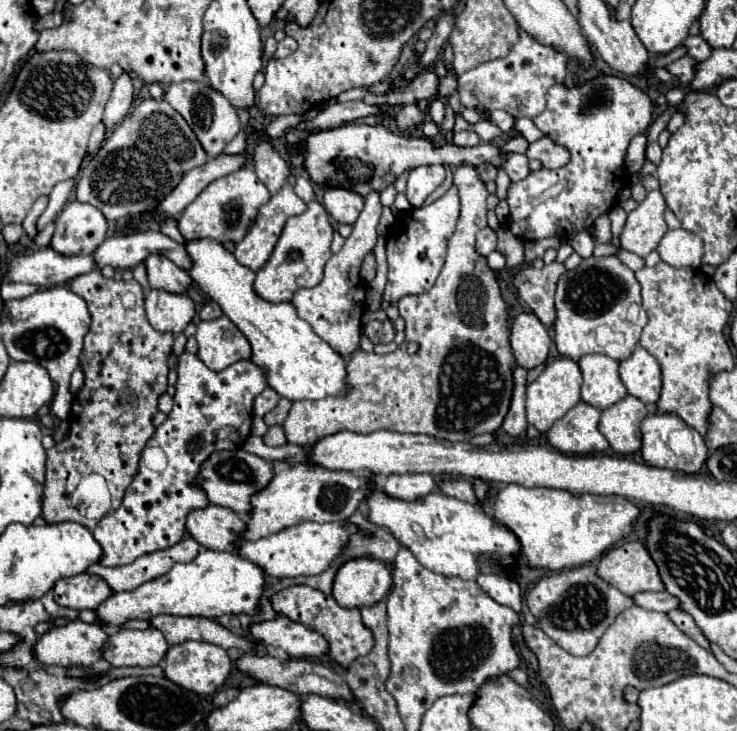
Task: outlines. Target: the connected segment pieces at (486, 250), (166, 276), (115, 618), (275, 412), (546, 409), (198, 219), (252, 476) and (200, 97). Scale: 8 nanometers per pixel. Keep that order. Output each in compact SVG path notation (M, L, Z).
M483 228L479 234L477 234L477 252L481 256L489 256L497 246L497 232L493 228Z
M161 254L149 256L145 260L145 266L149 286L155 290L169 290L171 294L187 294L189 288L193 286L191 276Z
M201 548L193 562L179 562L167 574L141 584L131 592L117 592L97 608L99 624L123 626L129 620L151 620L159 614L173 616L205 616L221 614L257 614L257 600L263 592L263 570L233 552L217 552Z
M281 398L279 400L279 404L269 412L269 414L265 414L265 424L267 426L273 426L273 424L283 424L283 420L287 418L287 412L289 412L289 408L291 408L291 400L287 400L287 398Z
M557 358L545 366L535 382L527 386L527 422L535 426L539 432L547 432L553 422L563 418L567 410L571 410L579 400L581 390L581 368L571 358Z
M243 166L241 170L227 174L215 182L211 182L181 214L179 218L179 232L187 238L215 238L219 242L239 242L249 226L253 224L253 218L257 216L257 208L261 208L265 202L269 202L271 194L265 188L265 184L257 178L253 168Z
M217 450L213 452L203 464L201 474L197 474L197 486L207 494L207 500L217 506L231 508L237 514L247 514L251 510L249 498L257 490L265 488L269 480L273 478L273 464L269 460L263 460L255 454L249 454L245 450Z
M205 80L171 84L169 90L165 92L165 100L187 120L187 124L197 134L197 140L201 142L201 146L209 158L219 156L223 152L223 148L235 138L235 134L241 128L237 110L229 104L229 100L225 96L221 96L219 92L209 88Z

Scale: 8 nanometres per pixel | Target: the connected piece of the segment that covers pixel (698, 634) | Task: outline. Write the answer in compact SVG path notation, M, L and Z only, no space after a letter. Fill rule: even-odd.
M671 610L671 612L667 612L667 616L671 618L671 622L673 622L683 634L687 634L689 638L693 638L701 648L711 650L711 644L707 642L707 638L703 636L703 632L697 628L697 624L693 622L693 618L691 618L687 612L683 612L683 610Z

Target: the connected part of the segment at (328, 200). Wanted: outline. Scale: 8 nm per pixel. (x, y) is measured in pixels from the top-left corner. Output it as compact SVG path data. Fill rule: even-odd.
M335 188L335 190L325 190L323 206L337 224L343 224L339 226L339 230L351 230L351 226L347 224L353 224L359 218L363 210L363 198L351 190Z

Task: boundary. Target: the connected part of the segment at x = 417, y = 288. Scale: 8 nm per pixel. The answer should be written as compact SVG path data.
M455 184L429 206L413 208L409 212L409 216L403 220L403 236L393 234L395 240L386 243L389 271L385 294L383 294L385 302L395 304L399 302L399 298L407 294L423 294L433 288L439 272L443 270L447 240L455 230L457 218L459 218L459 194Z

